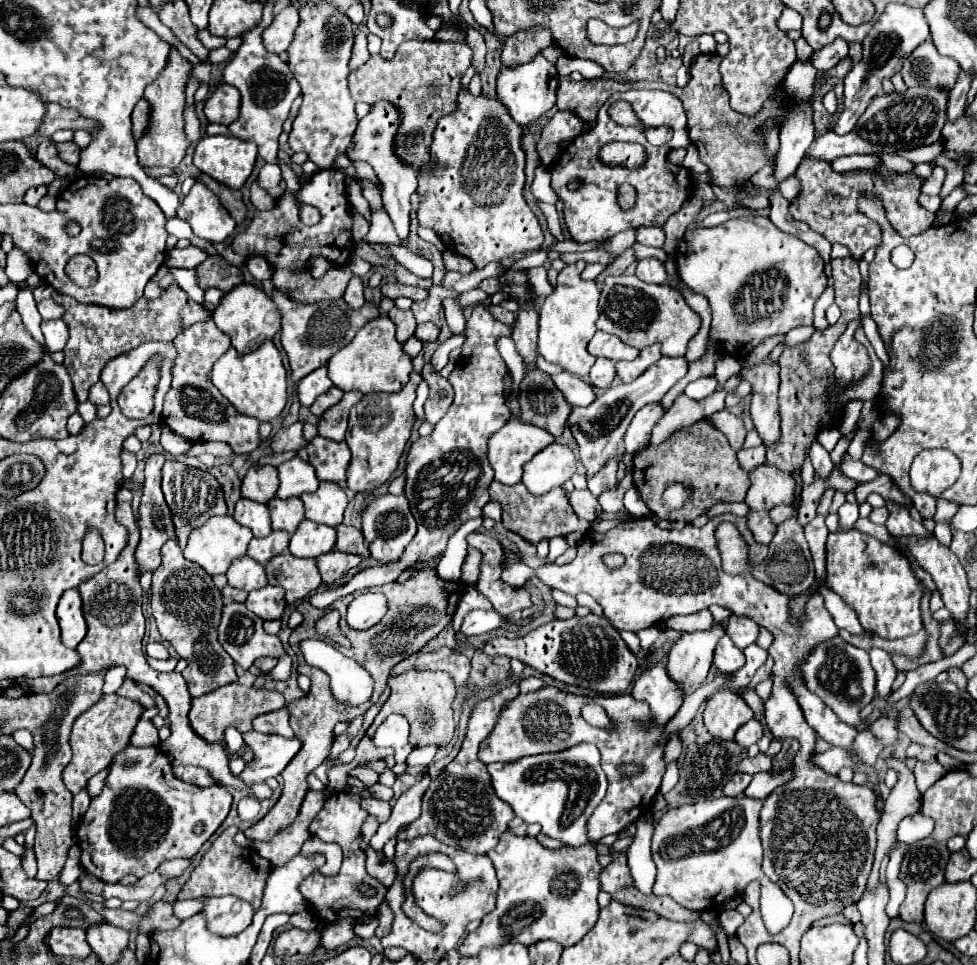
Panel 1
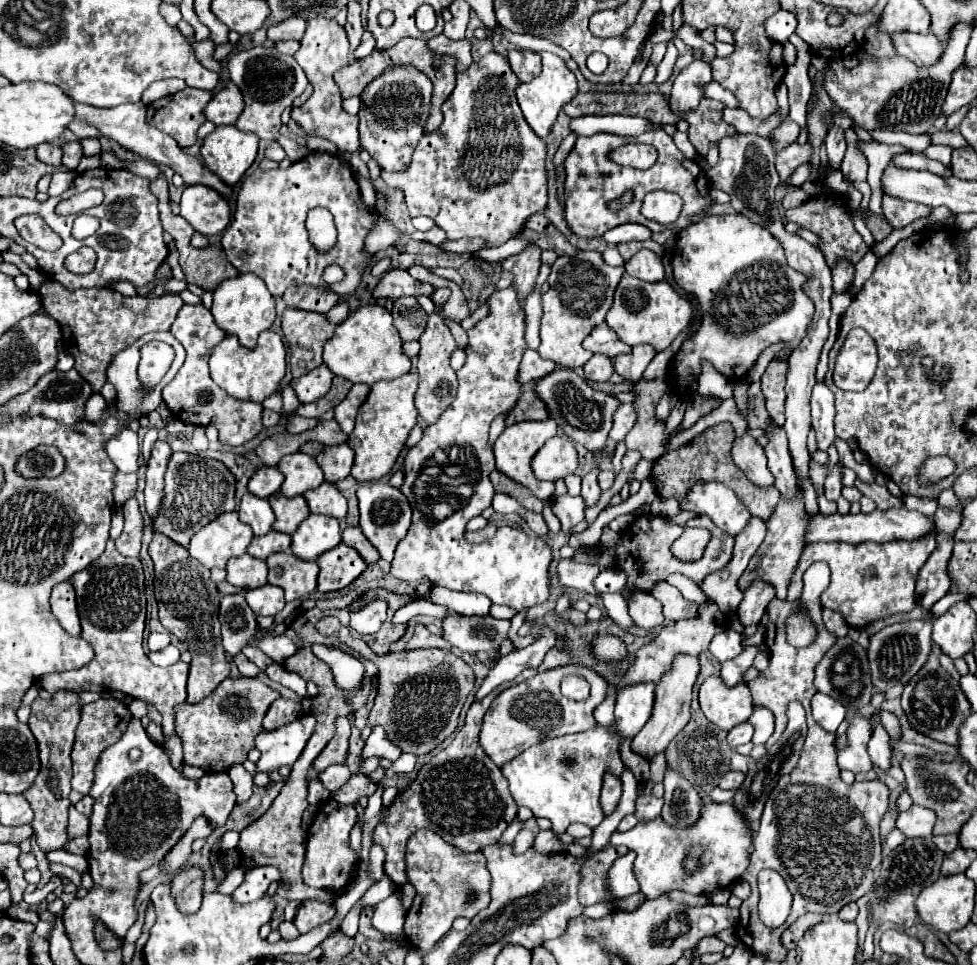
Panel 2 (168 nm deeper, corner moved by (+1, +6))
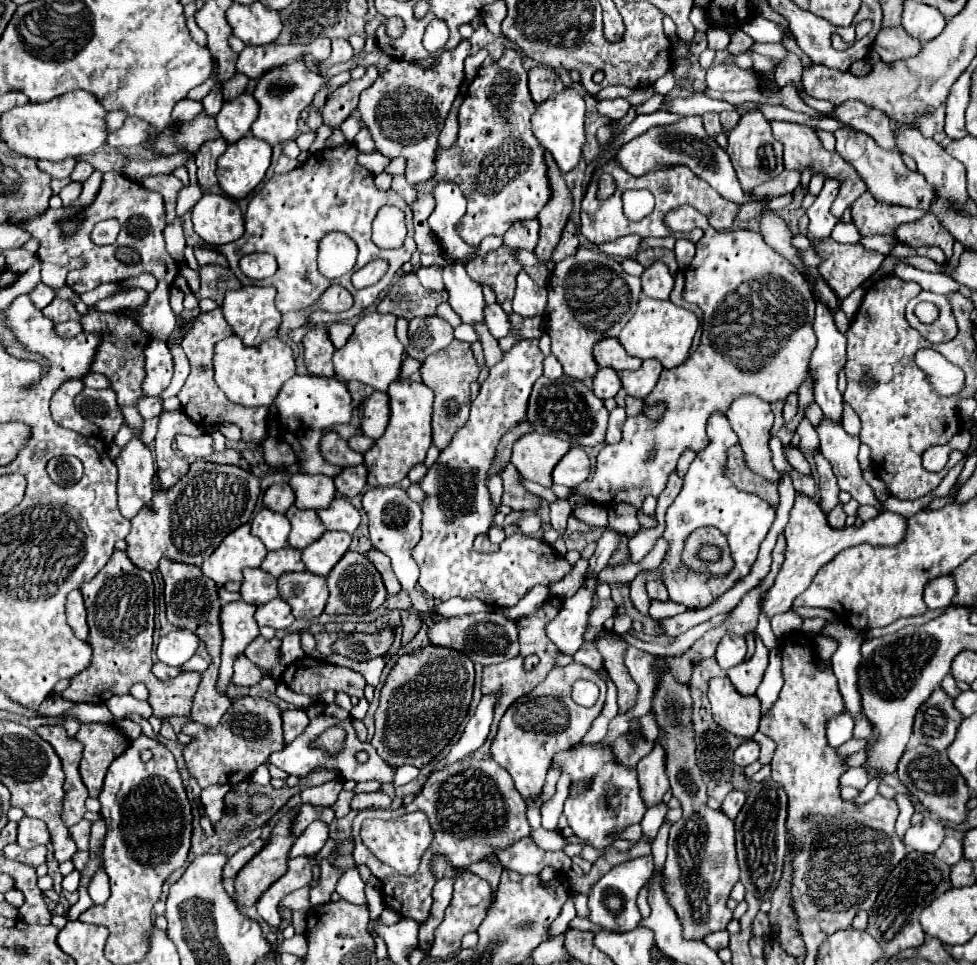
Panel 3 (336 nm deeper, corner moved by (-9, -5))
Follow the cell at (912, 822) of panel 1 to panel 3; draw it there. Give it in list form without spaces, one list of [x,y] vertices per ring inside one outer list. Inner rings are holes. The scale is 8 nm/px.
[[[927,816],[923,818],[921,824],[915,824],[905,832],[903,842],[917,852],[933,854],[941,846],[943,838],[945,838],[945,826],[939,820]]]

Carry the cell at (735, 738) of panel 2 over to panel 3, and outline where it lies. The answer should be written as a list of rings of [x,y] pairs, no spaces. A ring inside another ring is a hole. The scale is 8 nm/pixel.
[[[745,740],[745,742],[735,750],[735,756],[733,756],[735,764],[741,766],[741,768],[749,766],[749,764],[755,762],[757,758],[759,758],[759,744],[757,744],[755,740]]]

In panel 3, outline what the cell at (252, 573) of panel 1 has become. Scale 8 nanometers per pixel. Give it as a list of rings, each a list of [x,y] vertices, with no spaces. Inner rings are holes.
[[[245,568],[241,596],[249,604],[265,604],[277,598],[277,578],[261,568]]]

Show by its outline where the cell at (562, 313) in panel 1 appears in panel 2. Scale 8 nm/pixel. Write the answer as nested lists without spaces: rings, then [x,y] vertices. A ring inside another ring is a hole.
[[[579,251],[575,257],[559,257],[551,265],[549,291],[543,299],[543,319],[541,319],[541,345],[539,353],[557,365],[577,369],[583,367],[593,353],[581,347],[583,339],[591,329],[605,321],[607,311],[613,305],[615,289],[625,275],[623,267],[611,267],[603,261],[597,251]]]

